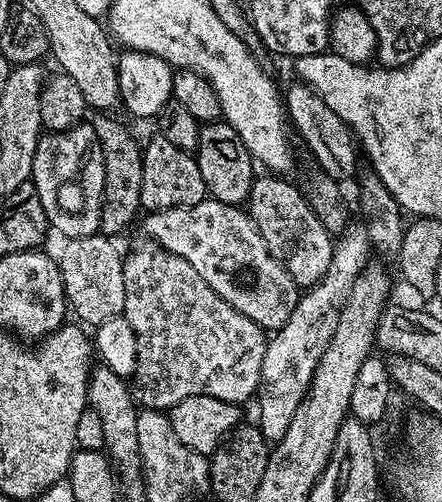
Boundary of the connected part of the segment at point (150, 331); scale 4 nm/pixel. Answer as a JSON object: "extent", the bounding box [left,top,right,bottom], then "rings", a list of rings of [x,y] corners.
{"extent":[121,235,266,406],"rings":[[[147,235],[138,237],[129,246],[128,253],[123,253],[121,272],[124,279],[122,315],[136,335],[139,347],[148,348],[139,353],[138,359],[160,391],[156,396],[157,405],[168,406],[187,396],[209,396],[239,405],[240,400],[257,395],[262,384],[260,371],[266,343],[266,332],[259,323],[244,316],[215,293],[186,258]]]}

